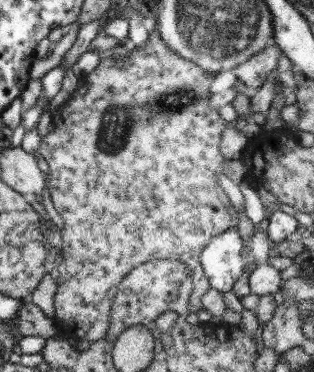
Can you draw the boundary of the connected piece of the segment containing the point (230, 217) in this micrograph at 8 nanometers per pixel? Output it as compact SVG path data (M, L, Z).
M154 28L146 43L140 48L133 49L129 59L116 61L112 57L107 57L99 61L91 72L77 78L77 87L71 95L72 97L69 97L57 108L57 111L51 114L53 130L42 137L41 142L39 142L38 153L39 157L43 158L49 167L45 187L50 193L53 208L63 222L60 252L64 258L66 277L63 282L56 286L53 297L53 319L59 322L59 326L63 330L67 326L67 332L61 332L61 336L64 338L79 338L79 342L83 345L101 340L106 335L112 296L117 290L117 285L120 284L122 278L131 268L153 259L175 259L187 265L192 272L192 291L188 296L187 310L196 313L202 308L201 295L210 287L202 268L199 266L202 248L211 238L227 230L235 229L238 224L237 213L223 189L215 181L215 174L224 174L223 166L229 160L226 160L219 151L219 140L226 123L219 117L219 112L211 109L208 105L208 99L211 97L209 87L214 76L215 72L202 70L194 62L185 60L169 50L169 47L161 40L156 28Z

